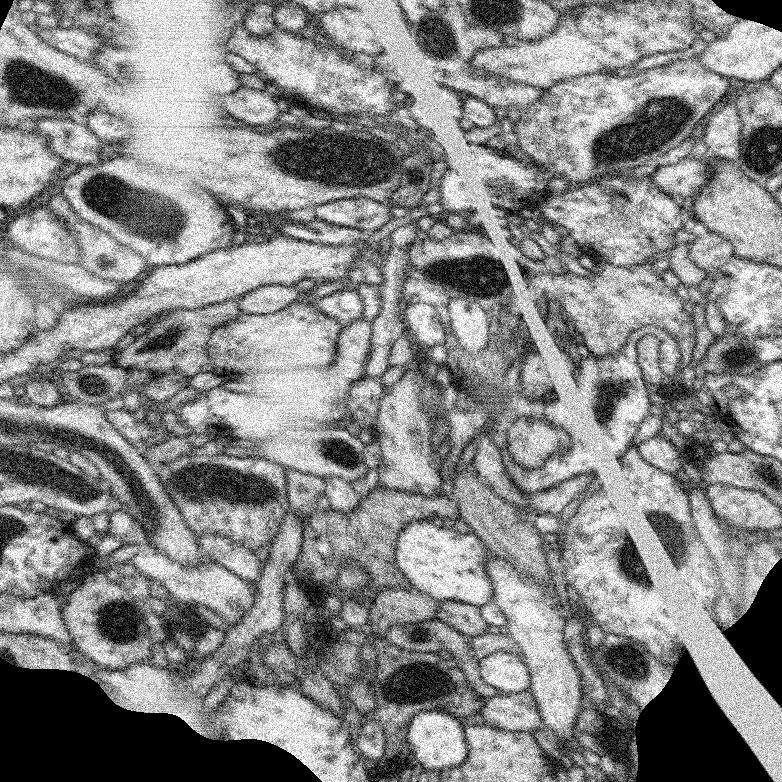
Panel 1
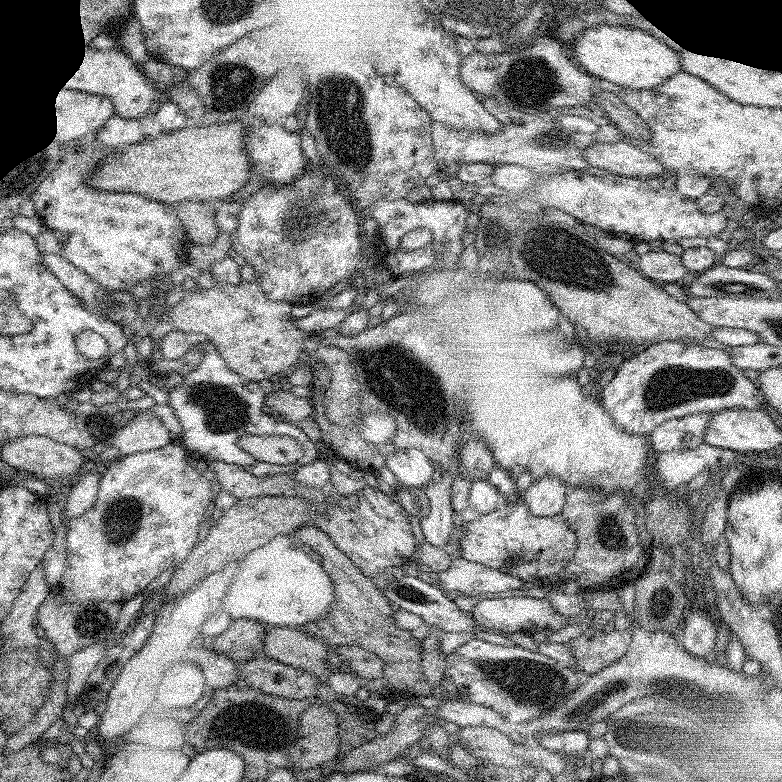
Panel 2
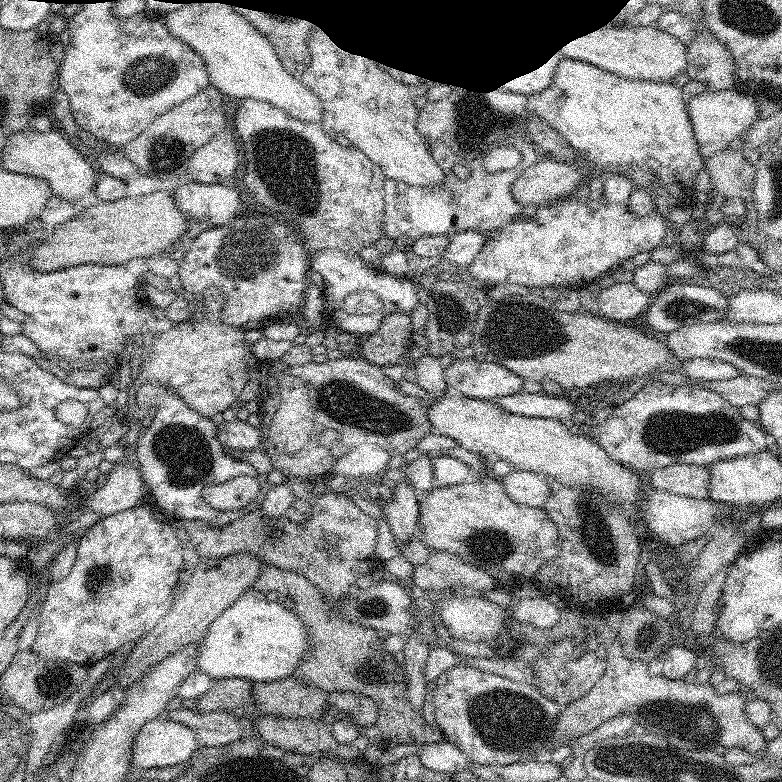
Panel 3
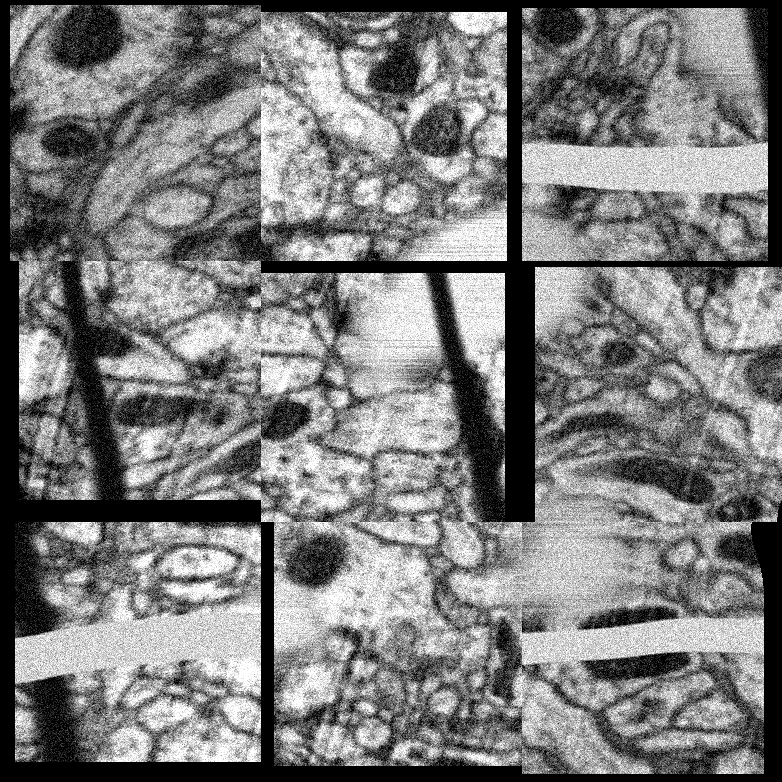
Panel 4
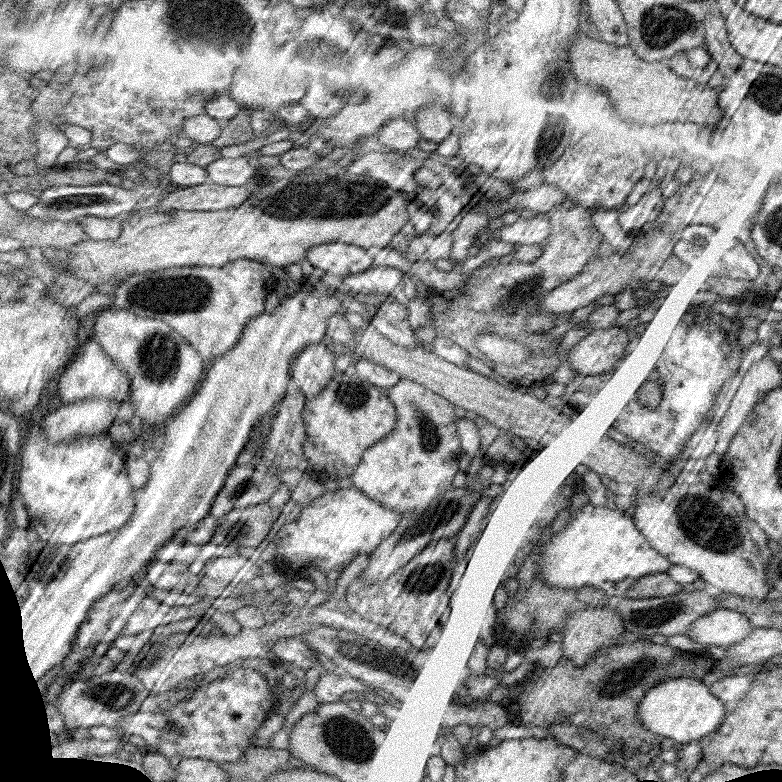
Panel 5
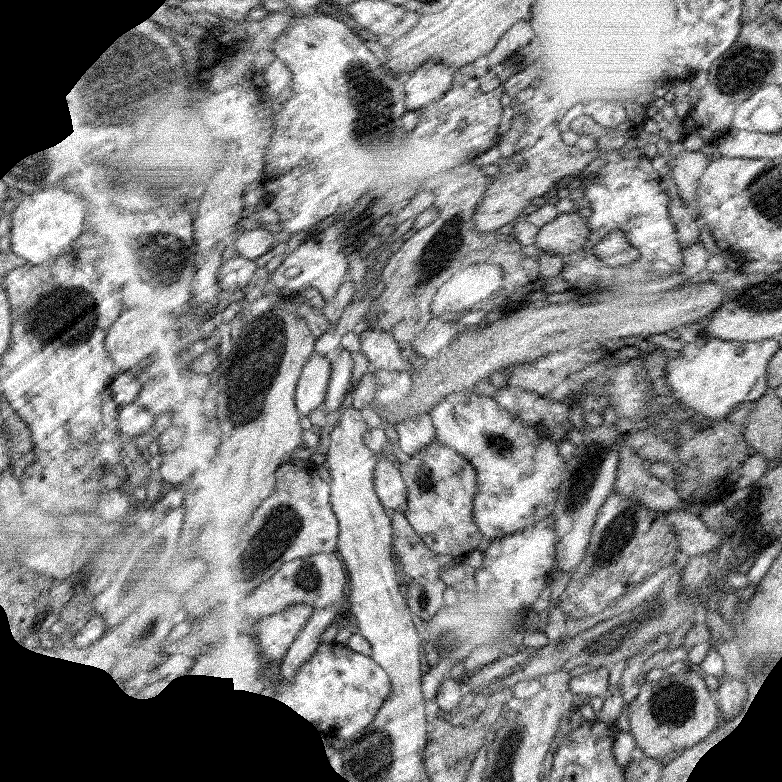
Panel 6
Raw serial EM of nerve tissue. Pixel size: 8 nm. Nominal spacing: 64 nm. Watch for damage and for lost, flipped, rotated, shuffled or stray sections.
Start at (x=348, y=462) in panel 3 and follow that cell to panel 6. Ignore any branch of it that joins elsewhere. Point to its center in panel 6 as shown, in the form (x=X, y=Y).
(x=437, y=333)

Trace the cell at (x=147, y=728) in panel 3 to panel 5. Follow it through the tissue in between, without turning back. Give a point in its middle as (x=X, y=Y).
(x=721, y=627)

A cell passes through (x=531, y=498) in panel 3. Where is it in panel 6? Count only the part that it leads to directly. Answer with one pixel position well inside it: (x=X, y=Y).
(x=391, y=487)

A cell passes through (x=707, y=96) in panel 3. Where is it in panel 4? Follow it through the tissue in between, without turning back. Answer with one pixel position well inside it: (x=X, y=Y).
(x=491, y=587)

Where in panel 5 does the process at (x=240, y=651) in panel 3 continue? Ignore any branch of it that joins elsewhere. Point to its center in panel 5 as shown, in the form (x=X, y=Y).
(x=600, y=548)

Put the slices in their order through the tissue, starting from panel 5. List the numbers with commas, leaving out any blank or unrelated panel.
5, 6, 4, 1, 2, 3

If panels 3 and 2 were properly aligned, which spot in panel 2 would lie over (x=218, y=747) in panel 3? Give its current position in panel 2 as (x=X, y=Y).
(x=221, y=690)

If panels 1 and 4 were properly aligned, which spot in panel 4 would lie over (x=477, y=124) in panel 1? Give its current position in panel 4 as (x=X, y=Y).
(x=362, y=208)

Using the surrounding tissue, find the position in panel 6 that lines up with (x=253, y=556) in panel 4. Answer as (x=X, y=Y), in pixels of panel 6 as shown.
(x=292, y=412)

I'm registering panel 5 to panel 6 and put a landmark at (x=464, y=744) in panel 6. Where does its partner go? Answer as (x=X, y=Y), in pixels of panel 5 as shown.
(x=143, y=614)

